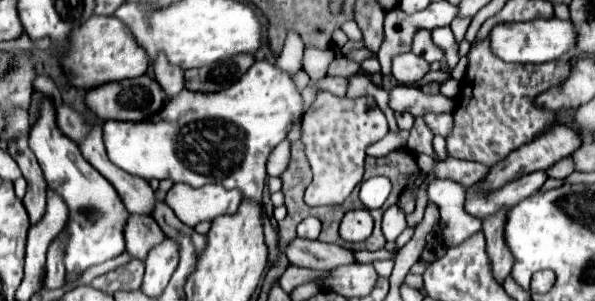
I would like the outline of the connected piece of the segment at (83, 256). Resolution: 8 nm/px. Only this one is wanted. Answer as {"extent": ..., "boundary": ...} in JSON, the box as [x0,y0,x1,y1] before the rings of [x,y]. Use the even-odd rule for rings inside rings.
{"extent":[28,96,130,272],"boundary":[[[44,96],[40,104],[40,114],[30,130],[28,144],[38,158],[38,164],[42,166],[46,184],[64,198],[70,210],[70,238],[66,246],[64,266],[68,272],[84,272],[86,268],[106,262],[124,252],[124,226],[130,212],[126,212],[126,206],[122,204],[118,192],[110,188],[110,182],[100,172],[94,172],[94,168],[86,164],[86,160],[82,160],[78,144],[68,136],[62,136],[56,126],[58,124],[54,118],[54,104],[48,96]]]}

